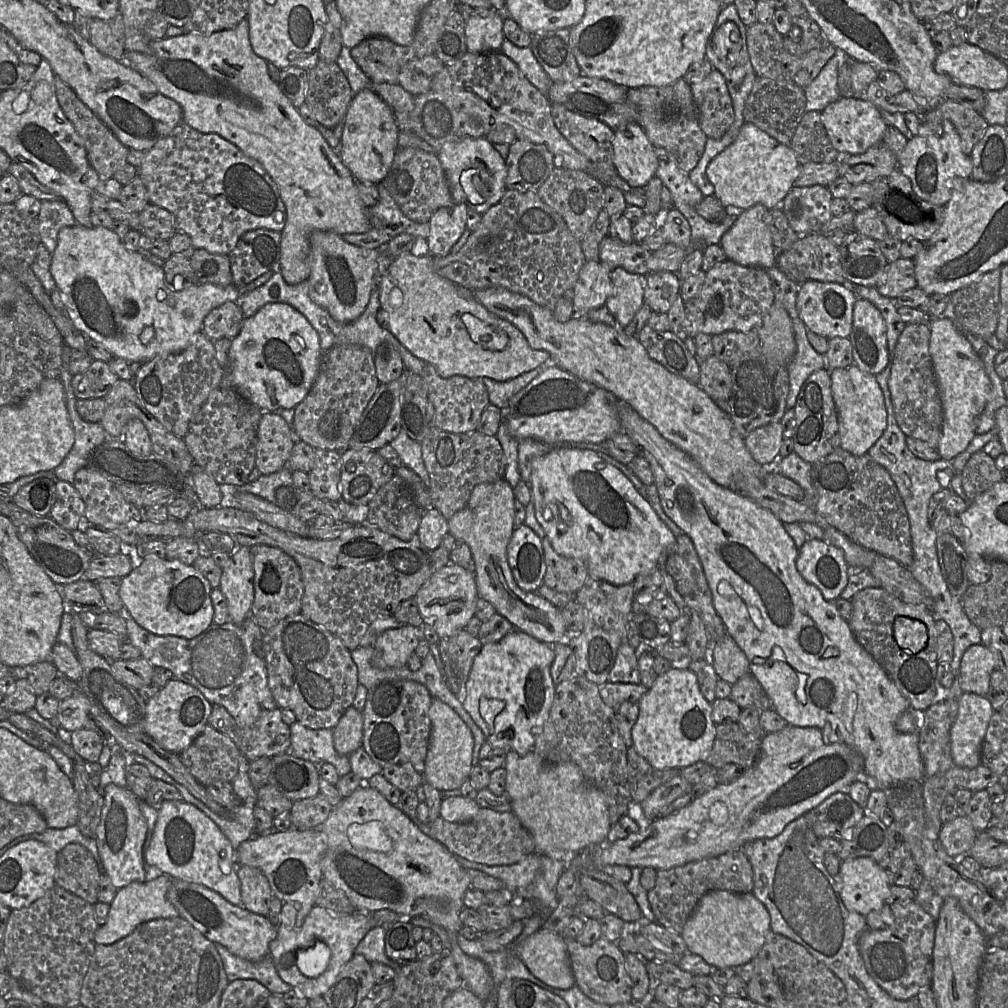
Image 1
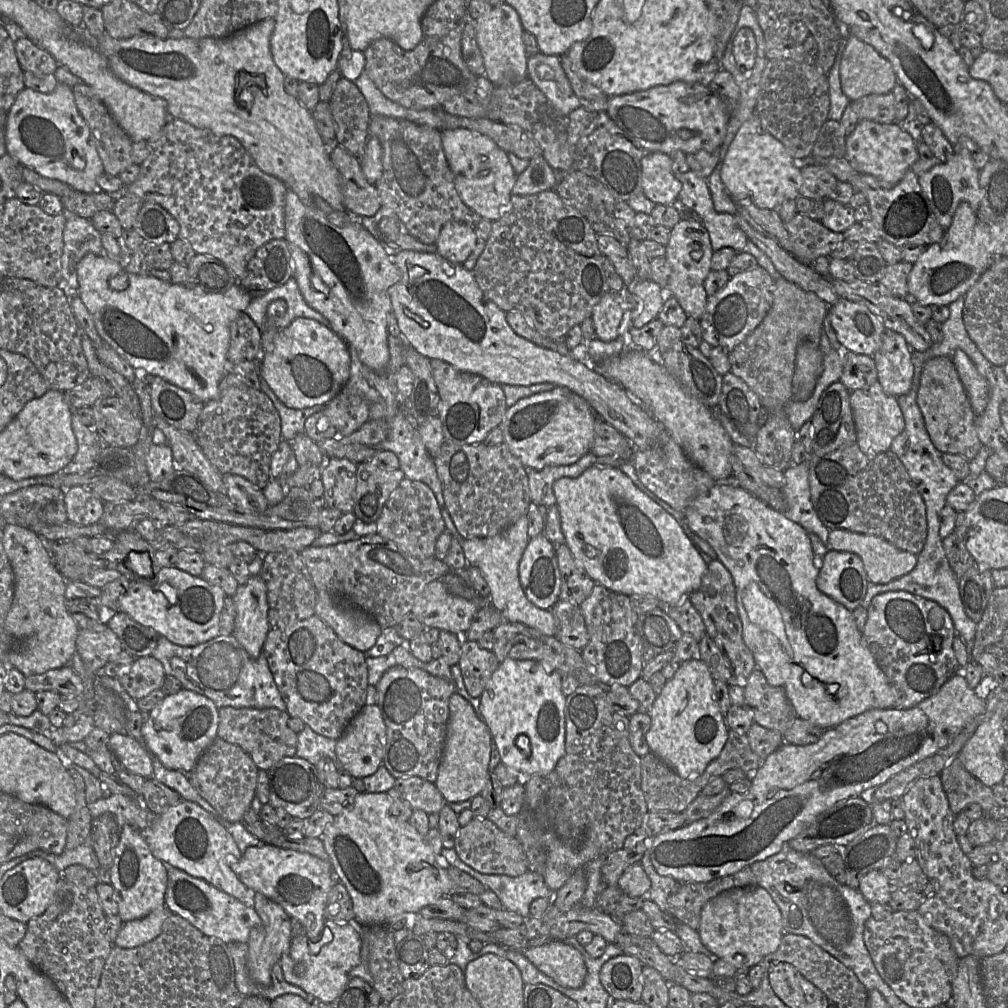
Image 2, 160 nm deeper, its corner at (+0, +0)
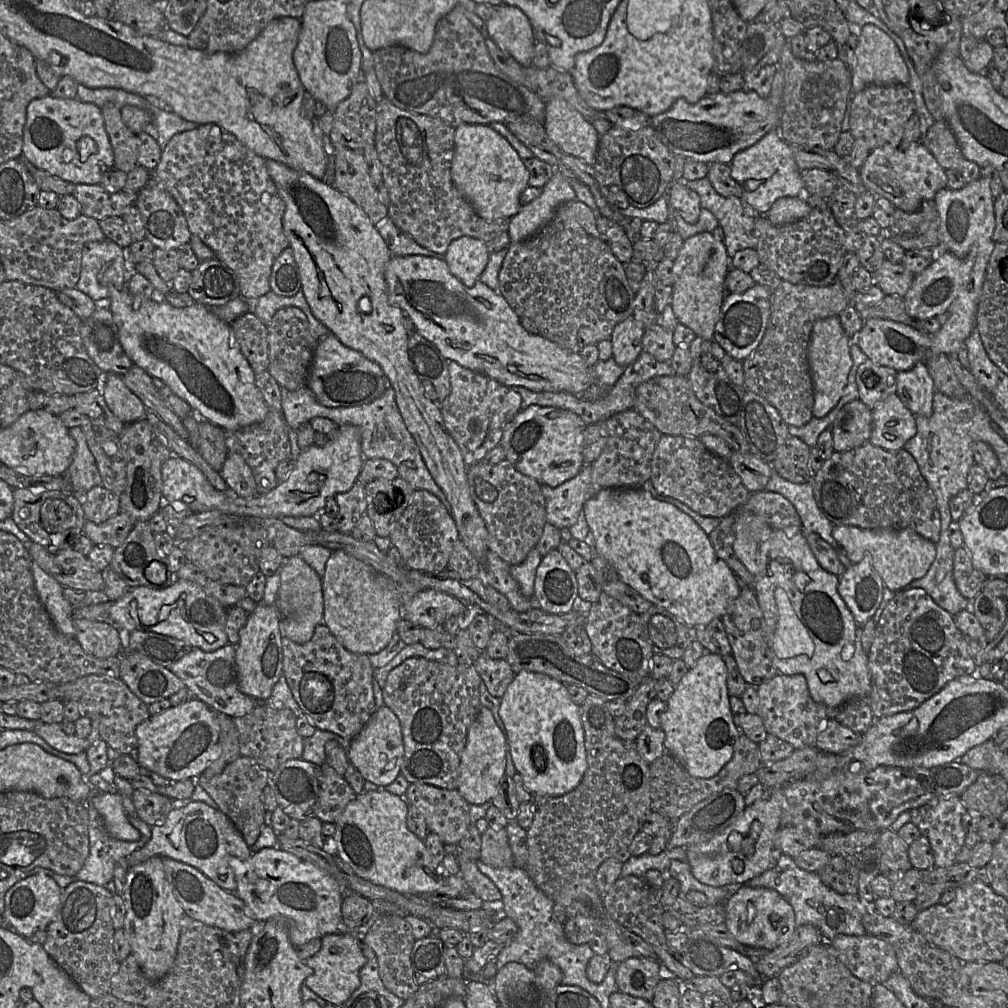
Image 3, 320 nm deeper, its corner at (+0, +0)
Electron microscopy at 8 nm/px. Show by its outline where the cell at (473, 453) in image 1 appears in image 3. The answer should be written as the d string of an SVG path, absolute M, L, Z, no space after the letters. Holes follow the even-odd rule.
M506 458L498 464L478 462L467 468L471 497L488 531L488 548L501 560L517 565L535 548L546 523L541 484L520 473Z

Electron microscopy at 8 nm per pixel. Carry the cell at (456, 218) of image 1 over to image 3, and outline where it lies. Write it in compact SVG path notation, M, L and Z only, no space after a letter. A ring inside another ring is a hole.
M463 236L450 243L444 261L453 276L463 285L472 287L485 270L489 256L485 242Z

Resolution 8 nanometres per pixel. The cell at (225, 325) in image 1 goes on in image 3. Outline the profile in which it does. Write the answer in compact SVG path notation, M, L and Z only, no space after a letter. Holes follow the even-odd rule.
M247 312L237 318L231 326L240 351L254 373L257 375L267 371L269 366L267 325L263 324L253 312Z

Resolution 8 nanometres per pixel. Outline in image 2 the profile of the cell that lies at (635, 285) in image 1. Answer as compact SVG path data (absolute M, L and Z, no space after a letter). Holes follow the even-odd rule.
M635 279L626 286L627 291L643 303L640 314L633 320L633 327L641 328L658 318L663 306L662 287L651 280Z

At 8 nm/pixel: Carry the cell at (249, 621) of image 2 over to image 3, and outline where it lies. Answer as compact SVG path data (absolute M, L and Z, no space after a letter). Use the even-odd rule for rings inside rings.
M257 603L247 623L239 631L239 642L235 646L238 687L242 693L261 701L271 696L274 685L283 674L281 639L280 612L276 605Z

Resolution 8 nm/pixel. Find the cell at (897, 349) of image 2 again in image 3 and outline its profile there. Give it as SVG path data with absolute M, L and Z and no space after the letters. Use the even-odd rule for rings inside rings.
M924 362L917 363L910 370L897 372L896 385L896 394L914 415L932 415L933 397L936 387Z

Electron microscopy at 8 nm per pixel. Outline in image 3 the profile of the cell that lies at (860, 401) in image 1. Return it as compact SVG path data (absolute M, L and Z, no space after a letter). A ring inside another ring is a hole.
M891 394L885 399L877 402L872 408L873 426L869 442L877 447L888 451L897 451L903 449L905 443L911 439L917 432L915 415L903 404L897 394Z

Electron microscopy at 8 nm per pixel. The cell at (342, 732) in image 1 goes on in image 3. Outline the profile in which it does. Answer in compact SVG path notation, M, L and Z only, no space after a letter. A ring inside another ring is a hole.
M384 705L374 711L367 724L351 740L347 756L366 781L380 787L391 784L401 774L404 760L402 729L398 717L389 707Z

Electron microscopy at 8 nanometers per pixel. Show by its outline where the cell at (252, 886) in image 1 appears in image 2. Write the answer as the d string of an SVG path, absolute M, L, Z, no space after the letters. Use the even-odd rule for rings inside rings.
M254 892L253 908L261 918L262 925L253 928L250 932L247 965L252 980L266 987L271 984L271 969L273 965L279 962L282 955L290 948L292 941L291 917L280 904L260 892Z

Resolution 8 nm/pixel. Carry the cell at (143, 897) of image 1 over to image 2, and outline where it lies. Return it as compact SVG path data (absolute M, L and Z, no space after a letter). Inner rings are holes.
M165 906L141 919L124 922L114 945L121 948L135 948L154 940L161 934L163 924L171 914Z

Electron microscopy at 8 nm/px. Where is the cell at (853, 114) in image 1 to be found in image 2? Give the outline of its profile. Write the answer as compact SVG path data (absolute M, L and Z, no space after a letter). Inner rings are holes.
M861 120L846 137L846 158L863 174L877 177L888 185L897 184L918 159L916 141L899 124Z

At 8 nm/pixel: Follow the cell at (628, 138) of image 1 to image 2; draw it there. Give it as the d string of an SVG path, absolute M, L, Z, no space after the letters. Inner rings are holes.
M647 153L641 160L643 194L655 204L674 205L678 202L681 183L676 179L669 155Z

